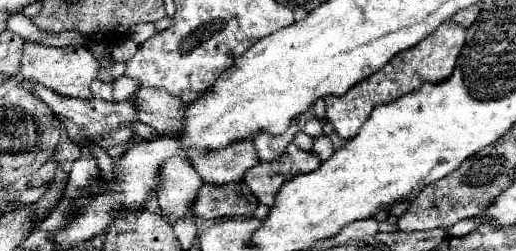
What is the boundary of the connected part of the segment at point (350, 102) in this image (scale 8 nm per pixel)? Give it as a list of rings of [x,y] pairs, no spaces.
[[[452,20],[444,22],[434,34],[430,34],[428,38],[424,38],[420,44],[416,44],[414,48],[408,48],[400,54],[396,54],[396,58],[392,58],[382,70],[378,70],[376,74],[372,74],[370,78],[358,82],[352,90],[348,90],[348,94],[344,96],[328,96],[324,98],[326,102],[326,120],[334,126],[336,134],[344,140],[350,140],[358,134],[360,126],[366,122],[366,118],[370,116],[370,112],[374,110],[374,106],[378,104],[390,104],[396,98],[410,94],[414,90],[420,90],[424,82],[442,82],[446,80],[458,60],[458,54],[464,46],[466,40],[466,30],[458,24],[454,24]]]

